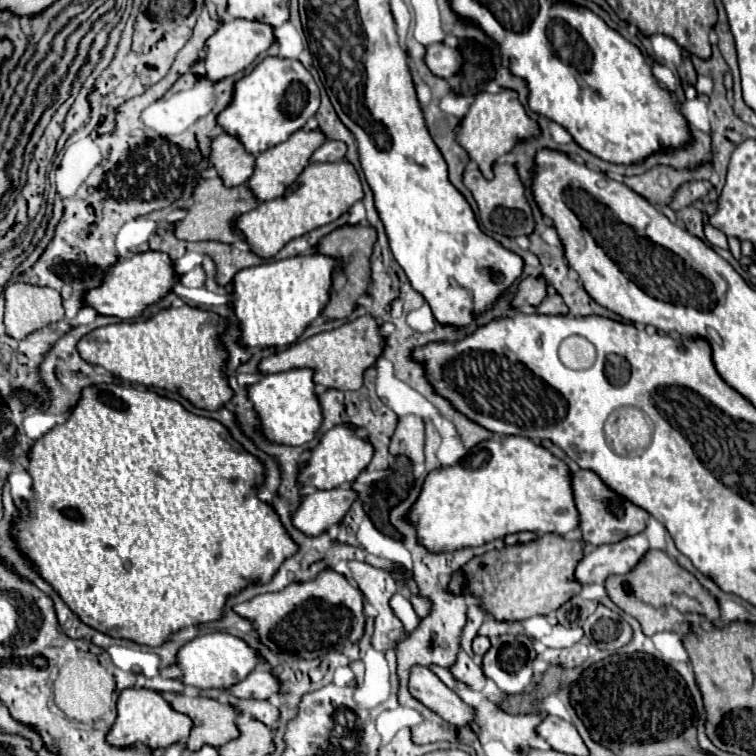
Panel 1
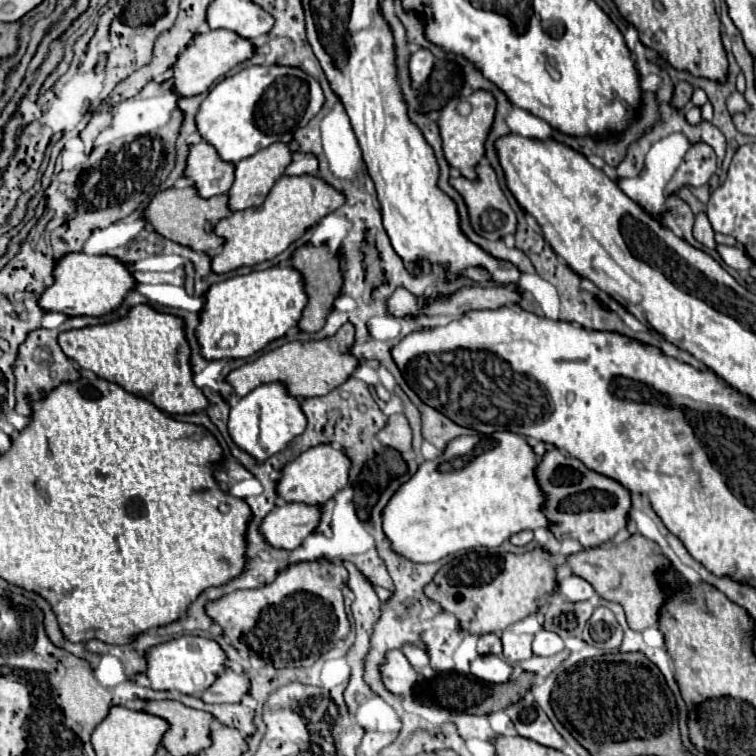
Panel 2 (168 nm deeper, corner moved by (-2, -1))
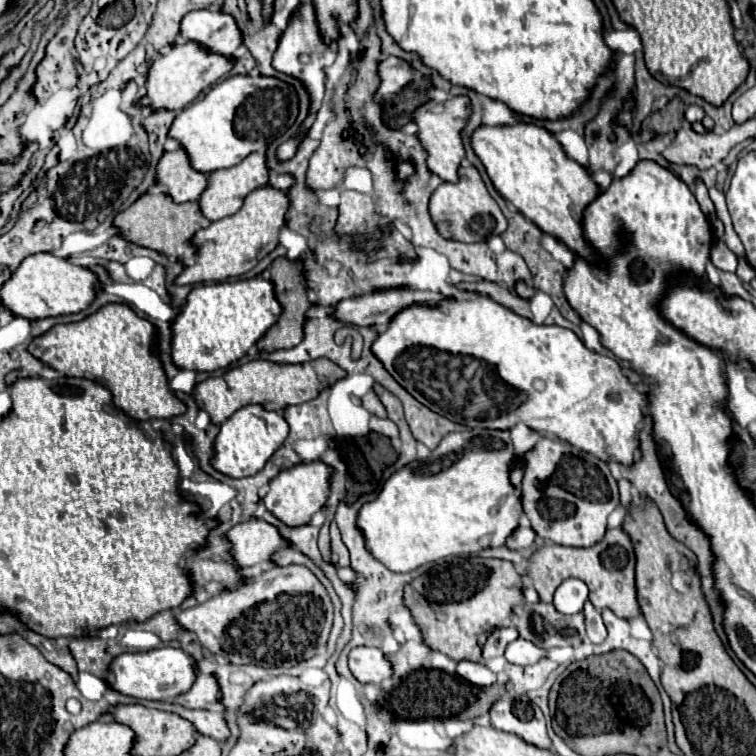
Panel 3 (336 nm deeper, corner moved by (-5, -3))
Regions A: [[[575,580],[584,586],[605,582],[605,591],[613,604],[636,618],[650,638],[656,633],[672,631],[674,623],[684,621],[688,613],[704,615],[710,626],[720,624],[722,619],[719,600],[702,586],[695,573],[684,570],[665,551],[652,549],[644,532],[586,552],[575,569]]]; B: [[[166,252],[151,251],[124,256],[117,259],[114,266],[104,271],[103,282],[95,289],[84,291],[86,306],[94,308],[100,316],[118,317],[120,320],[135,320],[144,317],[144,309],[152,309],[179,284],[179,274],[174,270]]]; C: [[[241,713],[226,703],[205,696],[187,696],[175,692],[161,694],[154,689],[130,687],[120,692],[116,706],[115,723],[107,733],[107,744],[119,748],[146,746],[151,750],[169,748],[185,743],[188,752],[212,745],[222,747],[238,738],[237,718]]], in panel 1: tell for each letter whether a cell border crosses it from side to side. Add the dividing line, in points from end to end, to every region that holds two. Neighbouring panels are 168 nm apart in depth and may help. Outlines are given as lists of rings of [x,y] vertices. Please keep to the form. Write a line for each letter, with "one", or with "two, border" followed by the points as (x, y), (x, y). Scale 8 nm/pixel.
A: two, border (651, 548), (627, 573), (614, 573), (605, 582)
B: one
C: two, border (163, 694), (173, 708), (184, 712), (193, 722), (186, 742)

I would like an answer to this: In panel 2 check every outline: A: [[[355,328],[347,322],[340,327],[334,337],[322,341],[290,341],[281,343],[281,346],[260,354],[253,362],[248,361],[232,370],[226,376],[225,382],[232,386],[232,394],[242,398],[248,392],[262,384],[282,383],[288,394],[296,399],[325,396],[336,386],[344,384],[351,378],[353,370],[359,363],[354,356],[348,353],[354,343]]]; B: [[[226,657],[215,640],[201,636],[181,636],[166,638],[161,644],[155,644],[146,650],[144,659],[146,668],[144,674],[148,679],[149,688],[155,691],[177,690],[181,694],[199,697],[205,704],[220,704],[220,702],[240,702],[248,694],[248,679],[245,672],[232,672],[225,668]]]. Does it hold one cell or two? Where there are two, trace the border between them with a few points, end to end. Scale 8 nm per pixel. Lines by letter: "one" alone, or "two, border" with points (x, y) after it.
A: one
B: two, border (225, 668), (211, 683), (199, 696)

